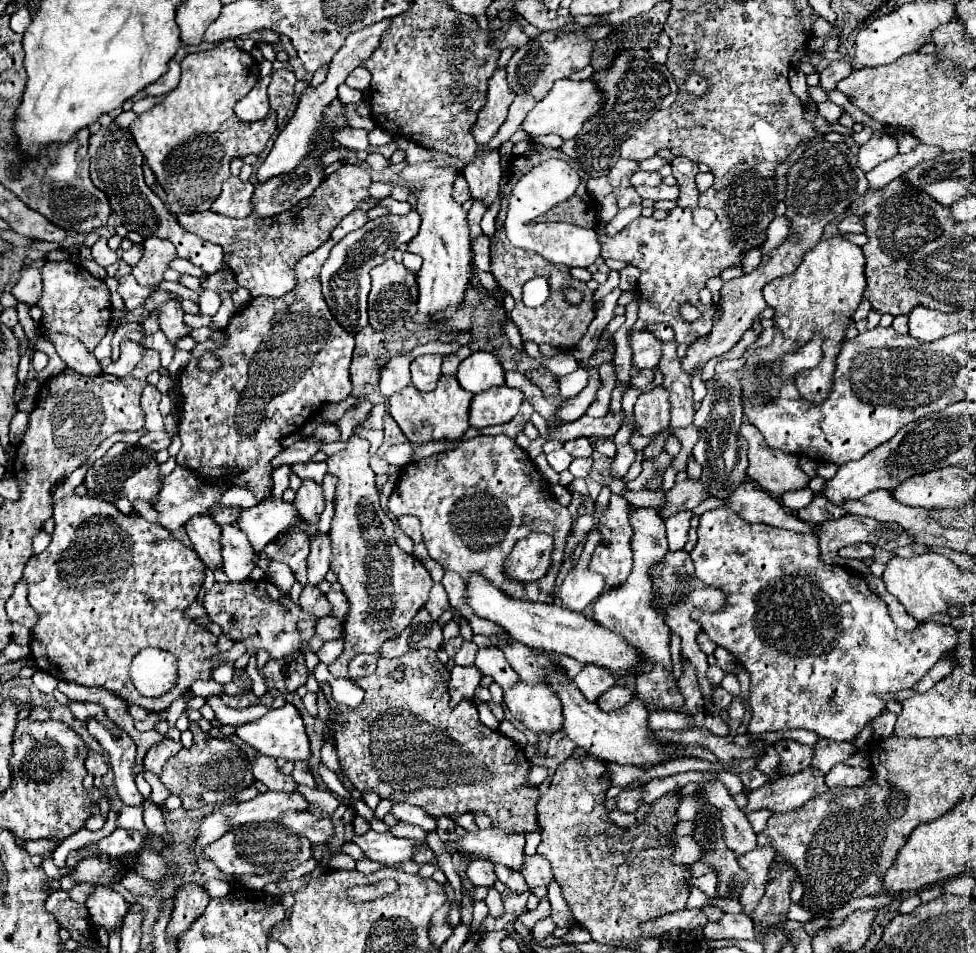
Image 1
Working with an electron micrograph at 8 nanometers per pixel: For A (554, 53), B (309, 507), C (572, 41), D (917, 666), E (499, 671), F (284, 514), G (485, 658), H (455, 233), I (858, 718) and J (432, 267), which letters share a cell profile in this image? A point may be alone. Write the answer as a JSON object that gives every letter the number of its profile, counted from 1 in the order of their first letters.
{"A":1,"B":2,"C":1,"D":3,"E":4,"F":5,"G":4,"H":6,"I":3,"J":6}

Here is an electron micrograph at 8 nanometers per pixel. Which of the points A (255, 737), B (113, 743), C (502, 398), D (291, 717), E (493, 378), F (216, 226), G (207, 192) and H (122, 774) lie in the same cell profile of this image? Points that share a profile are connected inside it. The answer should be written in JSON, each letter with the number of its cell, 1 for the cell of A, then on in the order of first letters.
{"A":1,"B":2,"C":3,"D":1,"E":4,"F":5,"G":6,"H":2}

